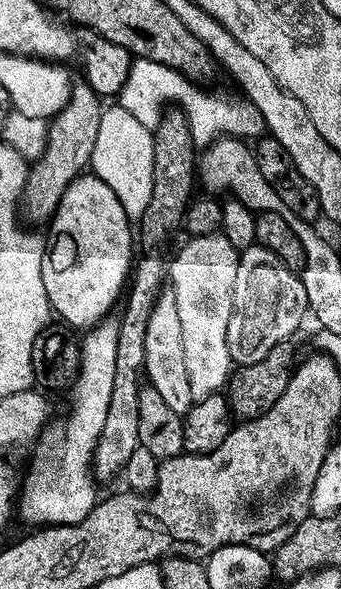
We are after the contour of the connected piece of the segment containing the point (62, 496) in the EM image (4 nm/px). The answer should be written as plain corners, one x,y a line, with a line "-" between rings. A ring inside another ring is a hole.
106,317
101,322
84,332
81,344
81,372
73,382
71,394
73,404
69,407
69,416
58,431
49,435
49,447
33,455
33,464
29,472
24,472
23,486
19,491
19,515
25,523
33,525
71,525
83,521
87,513
99,502
98,484
91,474
93,449
107,421
111,405
111,393
115,385
117,356
122,342
122,324
113,317

